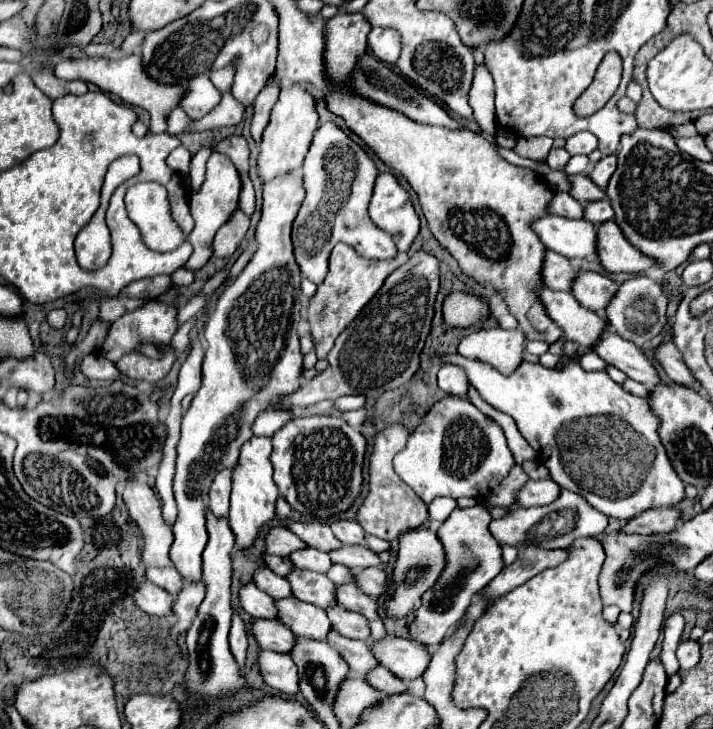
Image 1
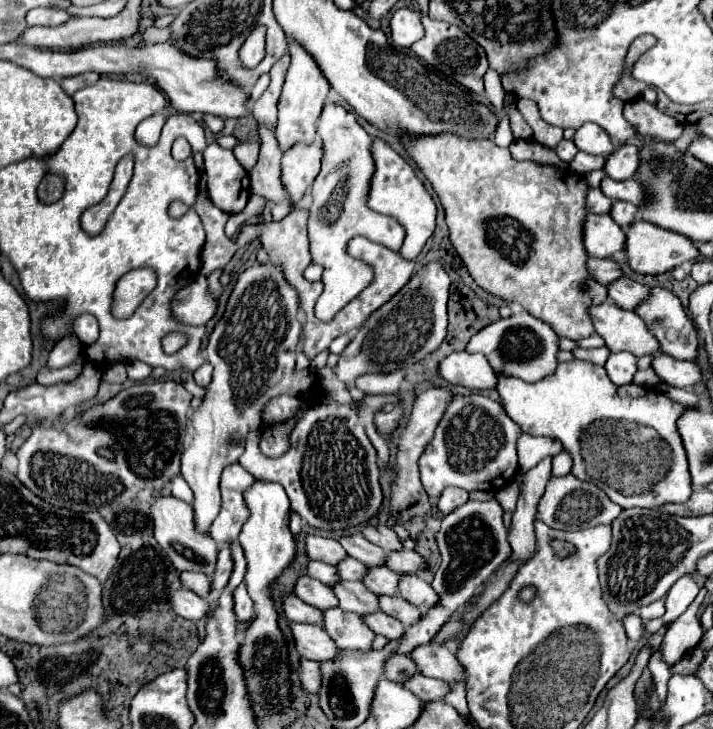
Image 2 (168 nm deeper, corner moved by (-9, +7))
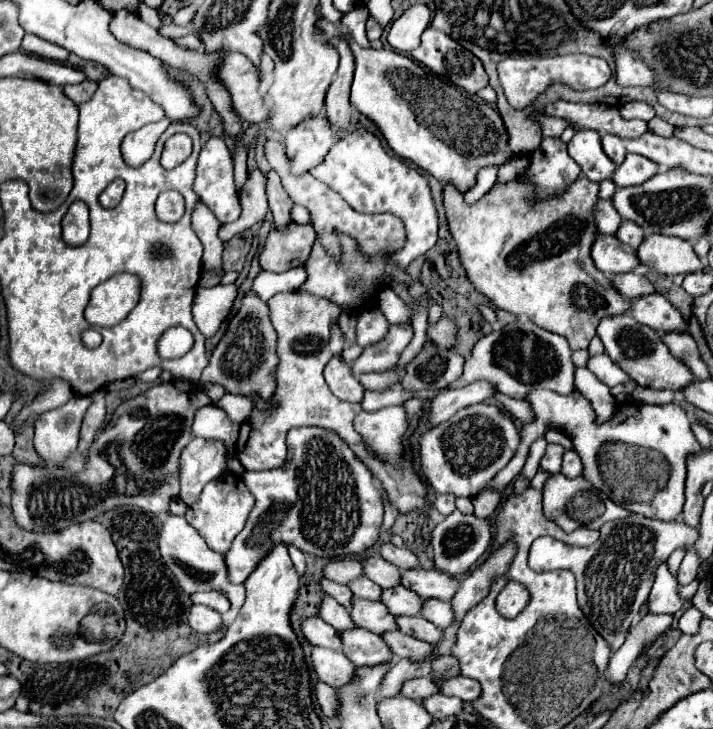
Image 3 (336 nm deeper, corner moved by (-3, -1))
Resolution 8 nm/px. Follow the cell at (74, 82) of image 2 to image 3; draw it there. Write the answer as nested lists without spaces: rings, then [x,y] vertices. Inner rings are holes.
[[[84,80],[84,82],[80,82],[80,84],[64,86],[64,94],[66,94],[74,104],[82,104],[84,100],[88,100],[88,98],[94,94],[96,86],[98,86],[98,84],[92,82],[92,80]]]

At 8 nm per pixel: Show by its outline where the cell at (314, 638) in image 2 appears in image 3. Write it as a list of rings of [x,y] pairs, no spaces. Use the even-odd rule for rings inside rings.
[[[314,646],[310,660],[318,680],[324,680],[334,688],[348,684],[348,680],[354,676],[354,664],[342,652]]]

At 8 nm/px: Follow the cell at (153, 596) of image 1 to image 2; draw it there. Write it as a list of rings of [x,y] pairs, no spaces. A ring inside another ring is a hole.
[[[180,588],[178,592],[174,592],[170,596],[170,602],[174,604],[174,610],[186,618],[186,620],[200,620],[200,618],[206,618],[208,616],[208,610],[210,610],[210,604],[200,598],[198,594],[186,590],[186,588]]]

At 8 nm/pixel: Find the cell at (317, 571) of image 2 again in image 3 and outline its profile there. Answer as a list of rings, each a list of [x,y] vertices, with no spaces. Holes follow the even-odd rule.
[[[320,578],[320,586],[322,586],[324,594],[330,594],[332,598],[336,598],[338,604],[344,604],[344,606],[348,608],[348,604],[350,604],[350,600],[352,600],[352,592],[350,592],[348,586],[336,584],[336,582],[328,580],[328,578]]]

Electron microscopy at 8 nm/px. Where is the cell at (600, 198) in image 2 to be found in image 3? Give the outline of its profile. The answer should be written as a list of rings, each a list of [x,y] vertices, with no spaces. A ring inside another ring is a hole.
[[[598,200],[596,202],[596,210],[594,210],[594,220],[596,220],[596,228],[598,232],[604,234],[614,234],[616,228],[620,226],[620,214],[616,214],[616,210],[612,208],[610,200]]]

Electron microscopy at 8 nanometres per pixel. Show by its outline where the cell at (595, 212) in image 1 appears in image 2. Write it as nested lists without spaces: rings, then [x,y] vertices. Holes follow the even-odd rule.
[[[616,202],[614,208],[612,208],[612,212],[610,212],[610,216],[612,216],[624,230],[628,230],[630,224],[632,224],[636,218],[640,218],[640,210],[638,210],[634,204],[630,204],[630,202]]]

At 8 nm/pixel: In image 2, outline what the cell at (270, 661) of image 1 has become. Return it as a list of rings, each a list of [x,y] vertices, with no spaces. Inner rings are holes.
[[[302,660],[300,664],[300,682],[302,688],[306,692],[318,692],[318,688],[322,686],[322,678],[320,678],[320,664],[312,662],[312,660]]]

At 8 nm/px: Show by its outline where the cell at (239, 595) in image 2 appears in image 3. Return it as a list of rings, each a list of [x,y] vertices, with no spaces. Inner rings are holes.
[[[168,514],[164,518],[162,530],[158,534],[158,548],[160,548],[162,562],[172,570],[172,574],[176,576],[176,580],[184,592],[192,594],[192,592],[200,592],[200,590],[216,590],[216,592],[222,592],[232,602],[234,612],[238,612],[242,608],[244,586],[236,586],[236,584],[228,582],[228,574],[224,568],[224,556],[210,550],[208,544],[204,542],[204,538],[198,534],[198,530],[194,526],[190,526],[184,516]]]

